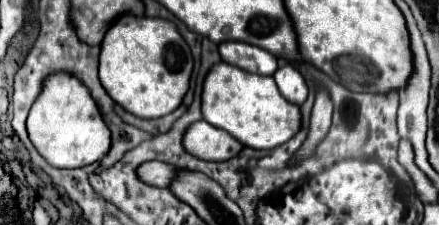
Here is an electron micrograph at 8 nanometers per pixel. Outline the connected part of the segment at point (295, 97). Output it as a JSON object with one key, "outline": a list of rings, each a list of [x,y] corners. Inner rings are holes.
{"outline":[[[284,65],[284,69],[278,69],[274,75],[274,81],[280,89],[280,93],[294,105],[302,105],[308,97],[308,85],[298,69],[292,65]]]}

